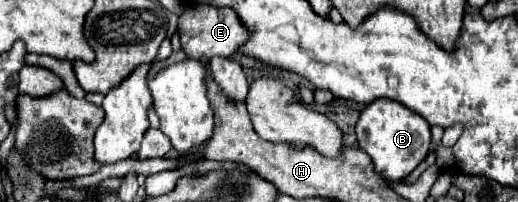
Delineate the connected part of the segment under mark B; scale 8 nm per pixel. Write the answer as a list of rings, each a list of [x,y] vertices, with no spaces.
[[[377,98],[361,110],[355,132],[359,148],[373,160],[377,174],[387,178],[389,182],[399,182],[409,176],[417,168],[417,164],[427,156],[431,144],[431,132],[425,118],[417,116],[407,106],[385,98]]]

